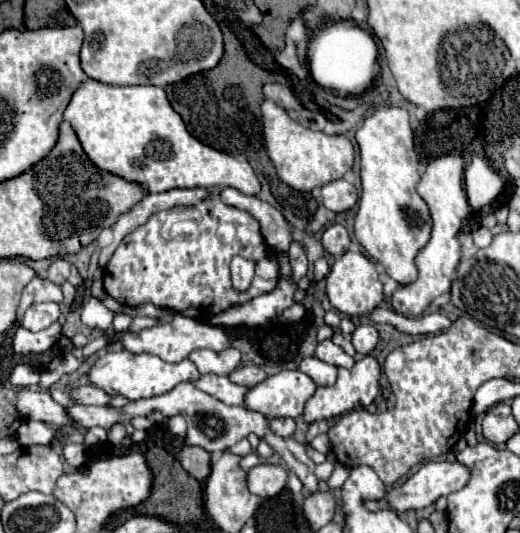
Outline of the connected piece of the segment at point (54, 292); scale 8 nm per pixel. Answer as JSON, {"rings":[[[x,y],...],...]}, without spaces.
{"rings":[[[34,277],[24,293],[22,293],[22,301],[20,301],[20,307],[18,307],[18,319],[16,323],[22,321],[26,309],[32,305],[32,303],[42,303],[42,301],[54,301],[54,303],[62,303],[62,289],[46,279],[38,279]]]}

